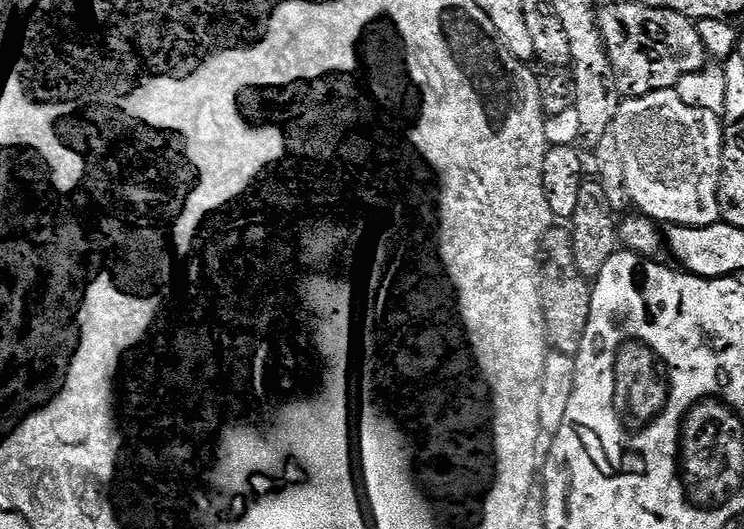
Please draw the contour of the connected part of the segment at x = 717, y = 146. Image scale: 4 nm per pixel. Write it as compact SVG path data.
M663 88L645 96L621 99L610 135L618 142L618 154L622 154L628 199L633 205L637 204L640 207L637 209L649 220L665 220L664 224L668 226L685 224L691 228L710 226L720 220L718 186L724 128L717 113L690 106L682 102L682 98L678 98L675 90Z

